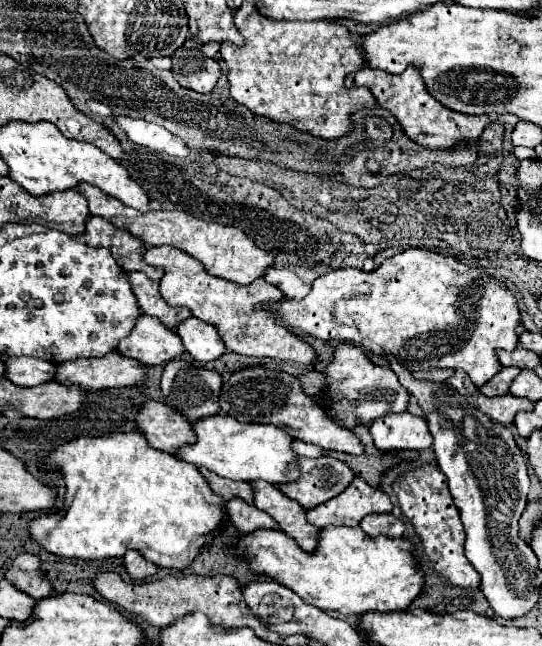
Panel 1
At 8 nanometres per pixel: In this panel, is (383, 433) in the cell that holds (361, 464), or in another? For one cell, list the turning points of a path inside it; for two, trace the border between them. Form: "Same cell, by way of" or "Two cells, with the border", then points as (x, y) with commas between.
Two cells, with the border (368, 425), (370, 435), (377, 449), (384, 452), (396, 450), (415, 450), (418, 452)

